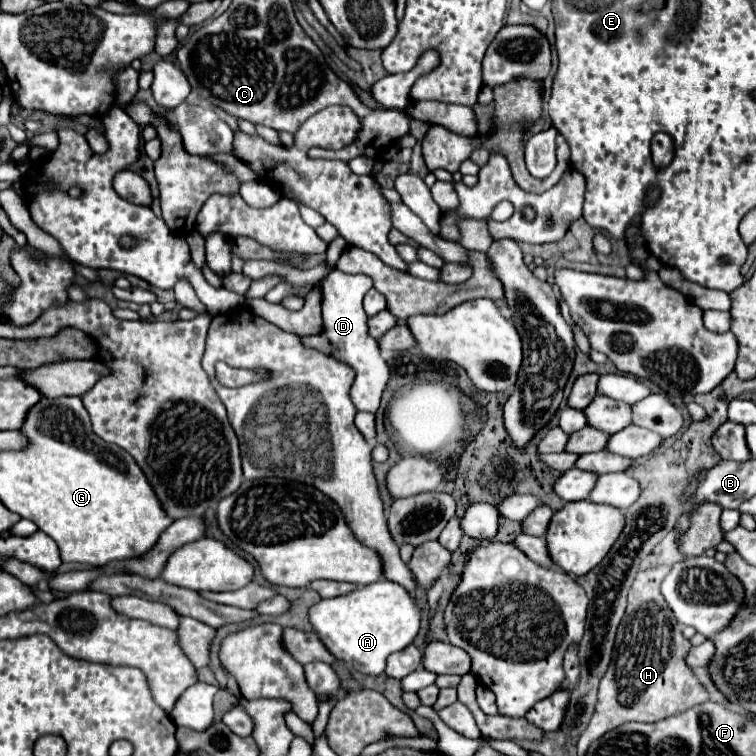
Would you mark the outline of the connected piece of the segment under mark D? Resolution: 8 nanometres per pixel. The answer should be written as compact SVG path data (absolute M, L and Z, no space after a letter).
M333 270L327 278L323 278L317 284L303 284L301 288L296 288L288 283L281 282L272 288L265 299L271 303L278 304L285 297L296 296L305 299L313 288L321 290L321 300L323 300L323 330L315 336L305 336L303 344L307 348L319 350L323 354L335 356L341 362L349 364L355 370L355 382L351 386L351 400L357 410L365 412L377 412L383 388L389 380L389 368L385 360L379 354L377 340L367 334L367 314L363 310L363 296L371 288L371 278L365 274L345 274L341 270Z

